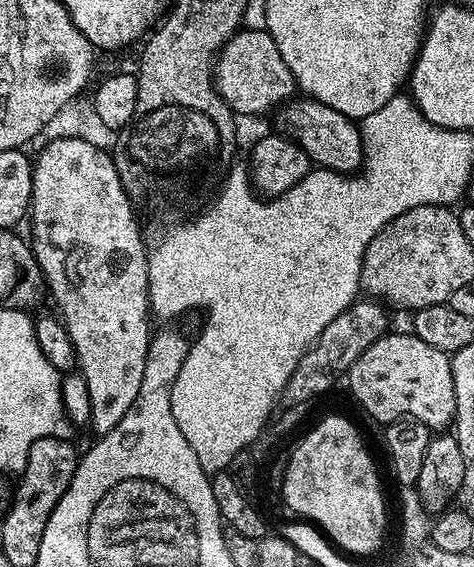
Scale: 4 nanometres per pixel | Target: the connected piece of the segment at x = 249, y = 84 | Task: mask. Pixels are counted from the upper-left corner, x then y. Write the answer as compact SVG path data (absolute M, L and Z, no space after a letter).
M243 28L222 47L216 62L216 84L218 94L228 103L239 118L258 117L261 113L281 110L295 96L296 86L280 47L266 29Z

